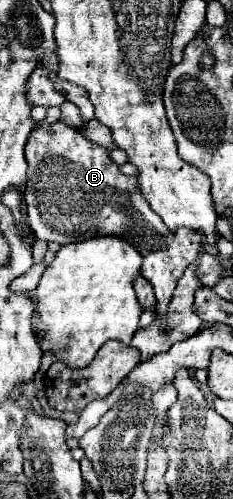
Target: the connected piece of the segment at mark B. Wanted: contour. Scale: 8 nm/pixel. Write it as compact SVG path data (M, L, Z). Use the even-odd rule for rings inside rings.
M60 120L32 130L26 144L26 162L28 182L24 200L28 206L28 222L36 238L58 244L74 244L98 236L124 238L136 246L144 258L140 272L154 286L158 318L164 320L180 276L198 256L202 236L188 228L170 232L140 194L136 178L124 176L106 148L90 142L76 128Z

